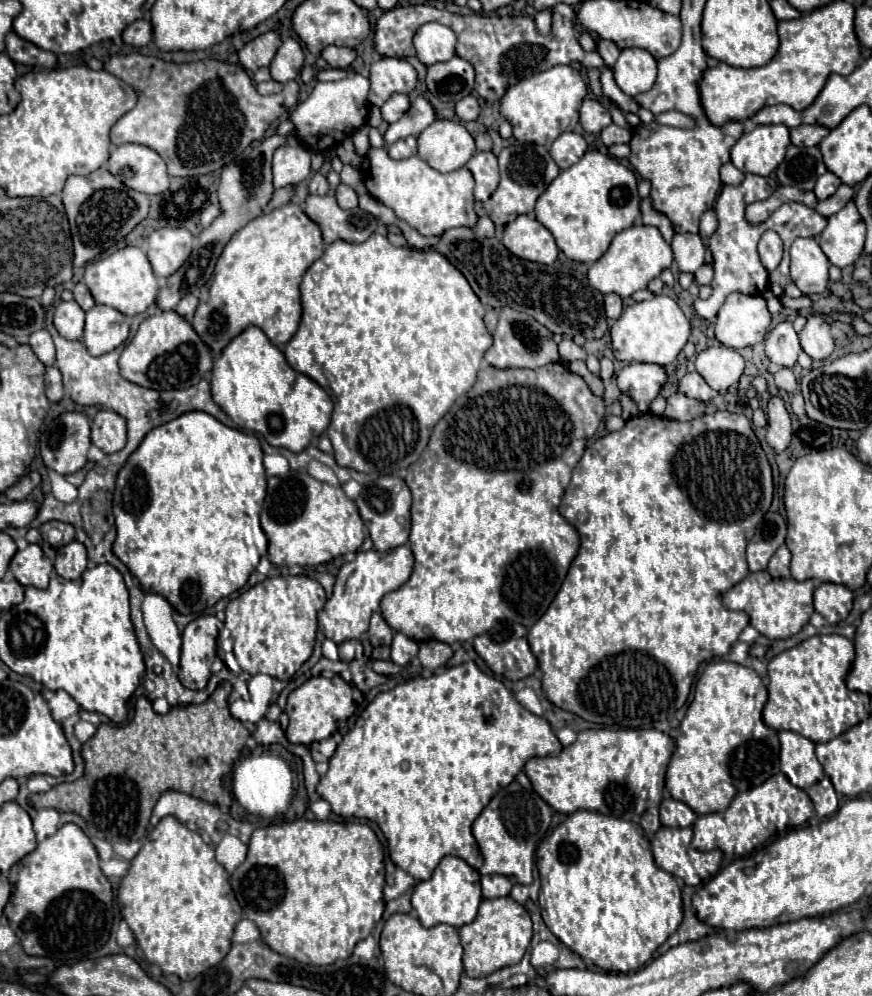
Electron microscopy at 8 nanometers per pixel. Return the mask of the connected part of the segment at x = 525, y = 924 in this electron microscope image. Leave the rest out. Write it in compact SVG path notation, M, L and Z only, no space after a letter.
M512 897L482 899L478 917L460 929L460 941L464 947L464 969L468 977L482 979L494 971L520 963L532 939L532 921L528 911Z

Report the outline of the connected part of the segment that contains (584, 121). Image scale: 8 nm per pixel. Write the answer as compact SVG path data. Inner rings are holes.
M584 99L580 107L580 125L586 133L600 133L610 123L612 123L610 113L596 99Z

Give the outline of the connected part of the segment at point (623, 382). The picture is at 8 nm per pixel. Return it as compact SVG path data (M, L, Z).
M630 363L616 375L618 389L636 401L640 413L650 409L650 403L660 393L666 379L664 367L650 363Z

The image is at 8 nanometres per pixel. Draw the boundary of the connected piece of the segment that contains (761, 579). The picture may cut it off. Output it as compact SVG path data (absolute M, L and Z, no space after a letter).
M768 571L748 573L740 583L724 593L724 607L734 611L744 611L750 617L750 625L756 627L768 639L788 639L796 635L814 613L812 605L814 581L796 579L774 579Z

